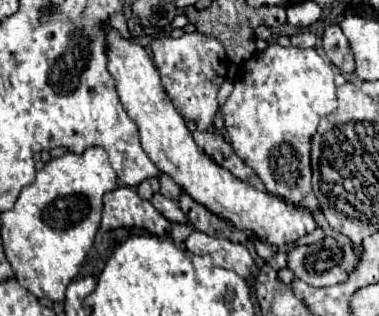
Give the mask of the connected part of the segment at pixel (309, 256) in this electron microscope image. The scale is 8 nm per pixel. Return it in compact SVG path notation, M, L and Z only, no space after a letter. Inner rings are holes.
M325 237L307 247L295 247L289 251L287 259L287 267L295 277L313 287L327 287L345 281L355 265L357 257L353 245L333 237Z

